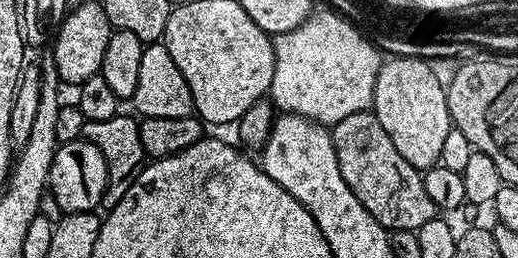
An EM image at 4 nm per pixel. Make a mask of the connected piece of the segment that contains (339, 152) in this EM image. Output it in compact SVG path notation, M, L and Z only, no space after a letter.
M373 111L354 113L331 129L340 174L366 210L387 231L413 230L437 219L438 209L424 188L422 172L401 157Z

